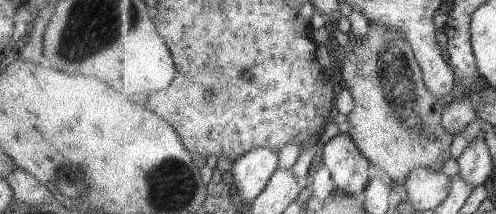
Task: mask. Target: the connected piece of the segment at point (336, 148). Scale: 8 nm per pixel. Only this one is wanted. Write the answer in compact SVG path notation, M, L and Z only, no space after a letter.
M348 133L335 136L324 147L322 163L329 169L334 190L362 197L371 176L369 158L359 150Z

